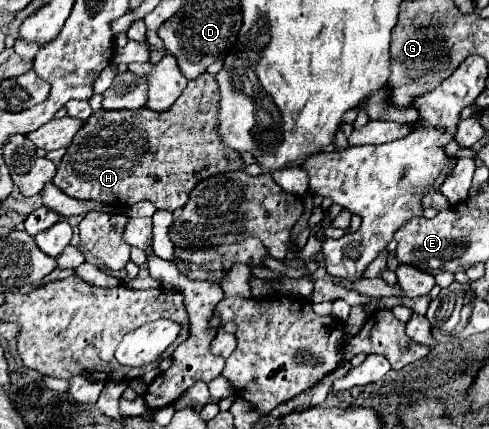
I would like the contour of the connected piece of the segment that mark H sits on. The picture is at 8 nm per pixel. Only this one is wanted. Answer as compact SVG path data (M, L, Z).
M212 74L198 76L188 82L184 94L168 112L154 112L150 108L140 110L98 110L94 112L80 132L74 136L62 166L54 176L54 184L68 196L80 200L96 200L104 204L132 206L142 200L150 200L158 210L180 210L184 208L192 188L210 176L222 172L244 170L246 164L240 152L228 148L218 136L218 82Z

